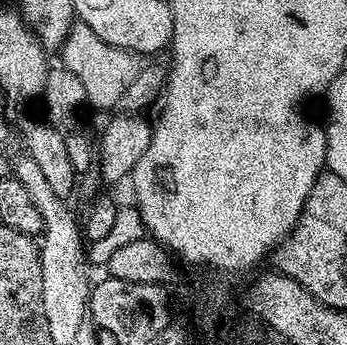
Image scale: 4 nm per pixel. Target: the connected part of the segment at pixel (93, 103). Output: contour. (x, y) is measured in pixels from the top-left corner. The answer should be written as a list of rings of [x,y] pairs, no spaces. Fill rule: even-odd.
[[[76,20],[68,37],[61,48],[62,68],[73,71],[77,79],[81,79],[81,87],[85,87],[87,105],[95,109],[115,109],[118,106],[121,95],[129,88],[129,83],[138,75],[141,68],[136,54],[128,49],[119,49],[115,45],[105,43],[105,39],[97,36],[84,21]]]

